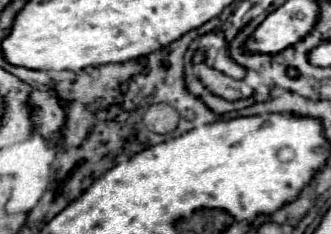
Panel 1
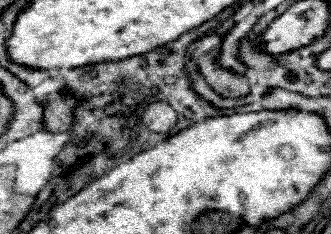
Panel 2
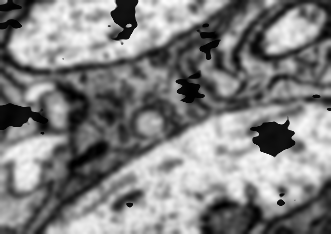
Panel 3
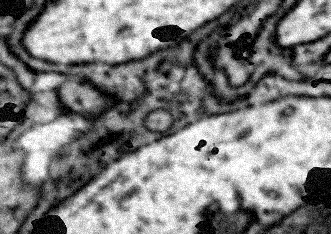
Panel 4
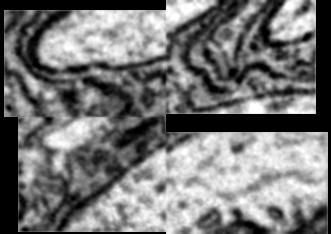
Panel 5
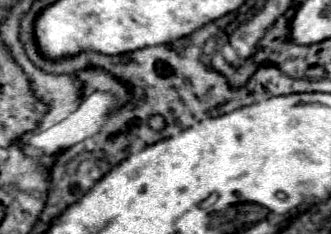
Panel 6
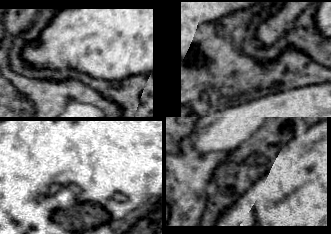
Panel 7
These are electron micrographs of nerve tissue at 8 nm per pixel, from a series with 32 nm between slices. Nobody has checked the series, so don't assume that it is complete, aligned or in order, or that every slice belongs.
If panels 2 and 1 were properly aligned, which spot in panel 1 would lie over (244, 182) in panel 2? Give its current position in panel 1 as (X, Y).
(242, 182)

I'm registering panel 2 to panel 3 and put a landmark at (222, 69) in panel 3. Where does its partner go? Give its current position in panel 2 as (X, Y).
(231, 64)

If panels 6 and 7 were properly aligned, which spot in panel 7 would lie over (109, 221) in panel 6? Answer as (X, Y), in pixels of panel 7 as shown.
(276, 201)

